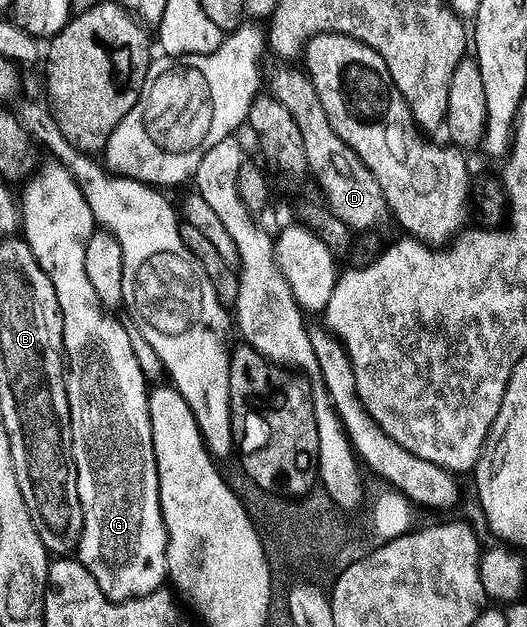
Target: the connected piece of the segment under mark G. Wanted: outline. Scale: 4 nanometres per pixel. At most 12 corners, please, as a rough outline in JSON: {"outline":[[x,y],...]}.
{"outline":[[71,172],[19,195],[59,297],[75,555],[106,597],[167,579],[150,388],[84,269]]}

